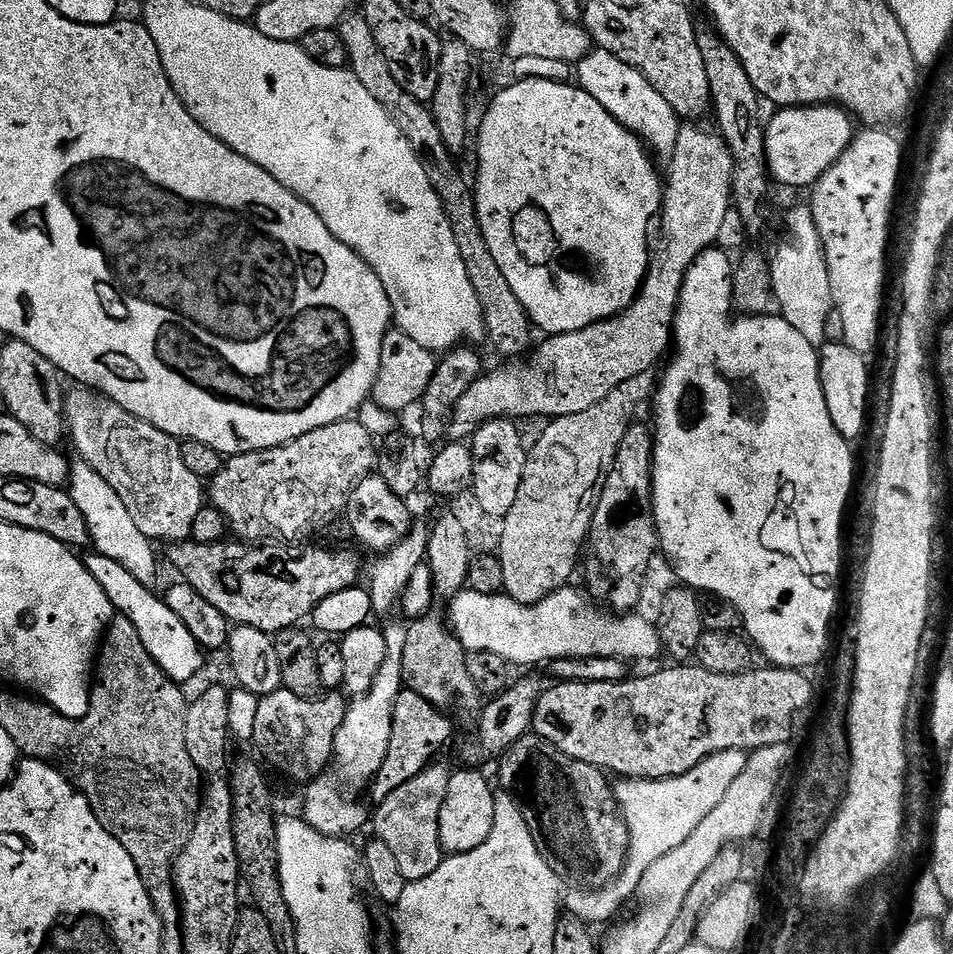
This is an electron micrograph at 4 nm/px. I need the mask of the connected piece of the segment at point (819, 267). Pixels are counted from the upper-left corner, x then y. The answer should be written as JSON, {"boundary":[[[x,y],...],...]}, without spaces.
{"boundary":[[[811,207],[792,208],[788,212],[788,237],[784,245],[770,260],[772,266],[772,294],[778,305],[779,315],[784,317],[806,342],[820,346],[825,343],[826,316],[834,307],[830,276],[824,261],[824,247],[818,228],[814,226]]]}

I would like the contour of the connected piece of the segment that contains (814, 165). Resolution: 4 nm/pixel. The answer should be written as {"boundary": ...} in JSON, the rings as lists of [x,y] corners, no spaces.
{"boundary":[[[813,104],[806,108],[780,108],[764,130],[764,162],[773,181],[788,188],[815,185],[820,175],[838,160],[850,146],[854,120],[839,106]]]}

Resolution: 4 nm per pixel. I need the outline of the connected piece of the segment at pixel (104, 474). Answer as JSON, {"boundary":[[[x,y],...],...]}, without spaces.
{"boundary":[[[76,386],[64,397],[66,432],[83,463],[92,467],[122,498],[134,526],[153,542],[184,542],[192,535],[194,517],[206,507],[205,485],[182,462],[180,444],[162,430],[134,418],[108,396]]]}

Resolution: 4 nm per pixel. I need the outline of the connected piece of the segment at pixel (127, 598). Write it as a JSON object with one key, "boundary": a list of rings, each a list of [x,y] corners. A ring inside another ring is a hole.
{"boundary":[[[95,550],[89,551],[83,557],[86,570],[94,577],[94,582],[106,590],[106,598],[110,598],[113,609],[119,615],[130,618],[134,622],[134,630],[138,630],[138,638],[142,638],[142,646],[146,646],[146,654],[154,658],[156,665],[170,677],[175,684],[187,685],[187,680],[192,680],[204,668],[205,649],[200,647],[199,642],[186,630],[182,618],[170,610],[170,606],[164,601],[163,595],[152,593],[149,585],[138,582],[126,566],[118,566],[114,558],[106,558],[106,554]],[[89,554],[89,556],[87,556]]]}

